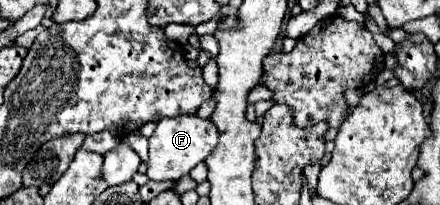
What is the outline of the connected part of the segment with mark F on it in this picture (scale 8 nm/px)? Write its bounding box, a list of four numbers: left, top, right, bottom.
[147,115,217,181]

